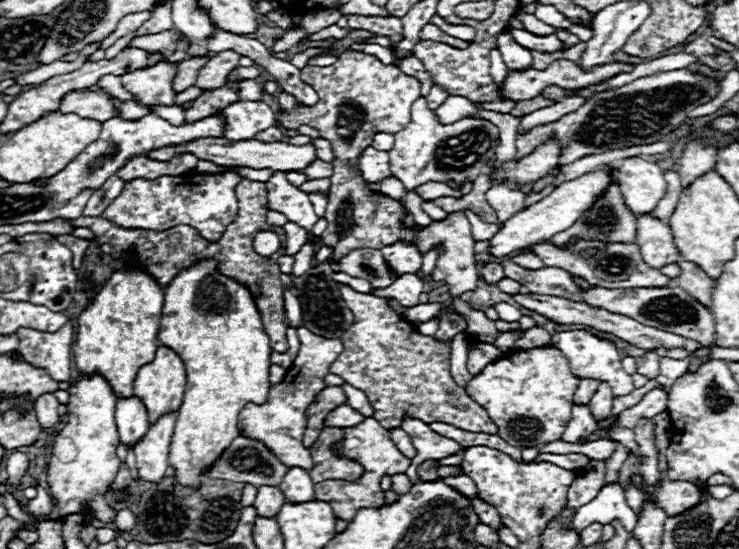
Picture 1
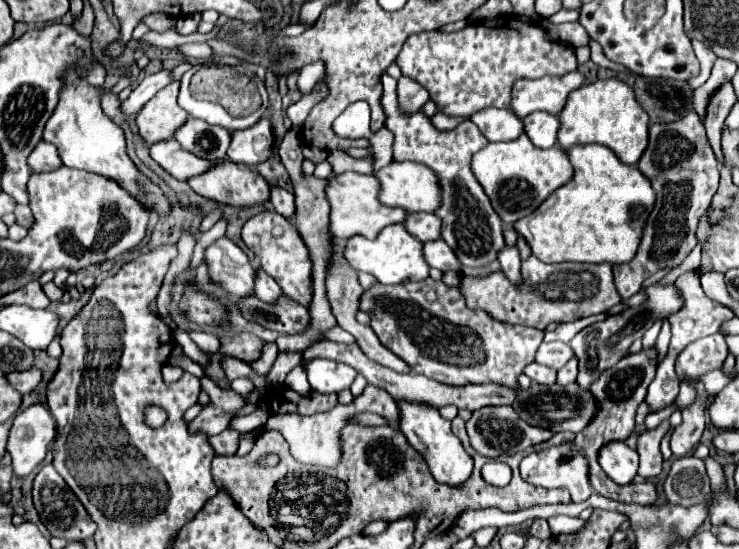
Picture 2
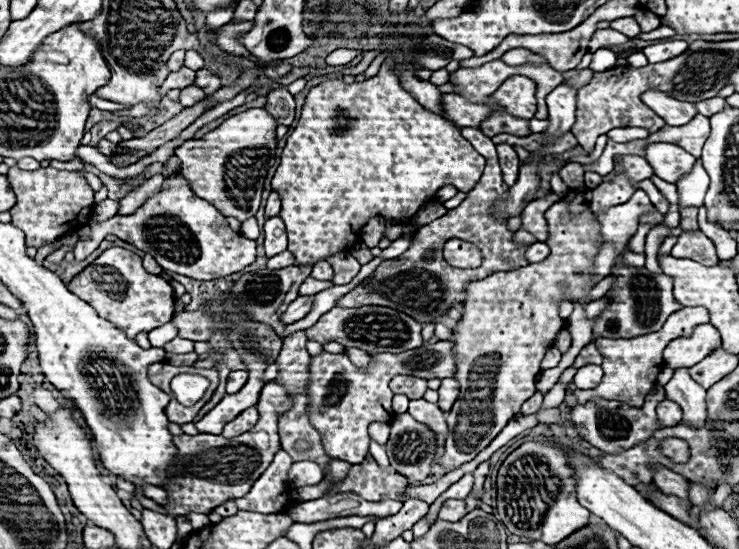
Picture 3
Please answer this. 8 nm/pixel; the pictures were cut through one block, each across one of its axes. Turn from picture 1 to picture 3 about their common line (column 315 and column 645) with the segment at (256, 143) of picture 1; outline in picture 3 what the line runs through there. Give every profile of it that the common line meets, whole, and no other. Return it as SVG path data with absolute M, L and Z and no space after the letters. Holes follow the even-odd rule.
M668 142L648 144L644 158L652 166L654 174L670 184L676 184L676 180L682 174L690 172L696 162L696 158L692 154L688 154L686 150L682 150L676 144L668 144Z

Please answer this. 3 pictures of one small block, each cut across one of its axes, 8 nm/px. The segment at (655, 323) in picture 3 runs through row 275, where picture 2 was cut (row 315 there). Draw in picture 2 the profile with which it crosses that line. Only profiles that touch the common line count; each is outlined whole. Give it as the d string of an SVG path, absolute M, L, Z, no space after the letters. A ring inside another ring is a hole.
M638 306L638 308L628 308L620 314L608 316L604 322L596 322L596 324L580 330L570 340L570 346L576 352L578 362L580 362L578 364L578 384L582 388L590 388L604 370L612 368L620 358L624 358L628 354L628 348L632 346L632 342L636 338L642 338L644 330L648 330L648 328L650 328L650 312L648 312L648 308Z

